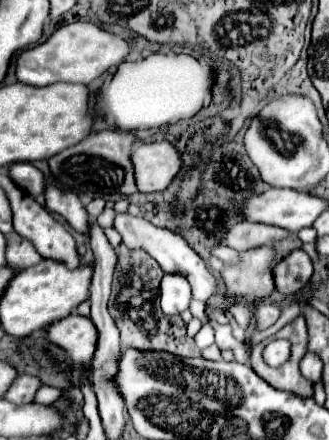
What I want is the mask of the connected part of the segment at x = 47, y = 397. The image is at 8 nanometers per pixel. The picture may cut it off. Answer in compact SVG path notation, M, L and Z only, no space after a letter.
M41 387L37 391L37 395L35 395L35 401L39 401L39 403L55 403L57 399L61 399L61 395L63 395L63 391L57 389L57 387Z

